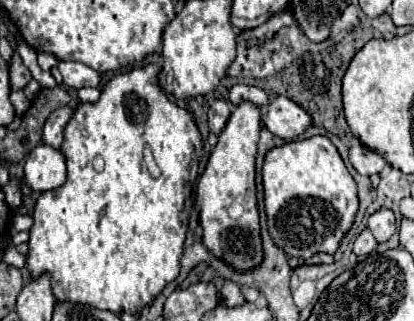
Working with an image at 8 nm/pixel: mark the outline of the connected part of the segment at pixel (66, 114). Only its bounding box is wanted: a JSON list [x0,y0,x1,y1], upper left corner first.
[42,106,74,148]

